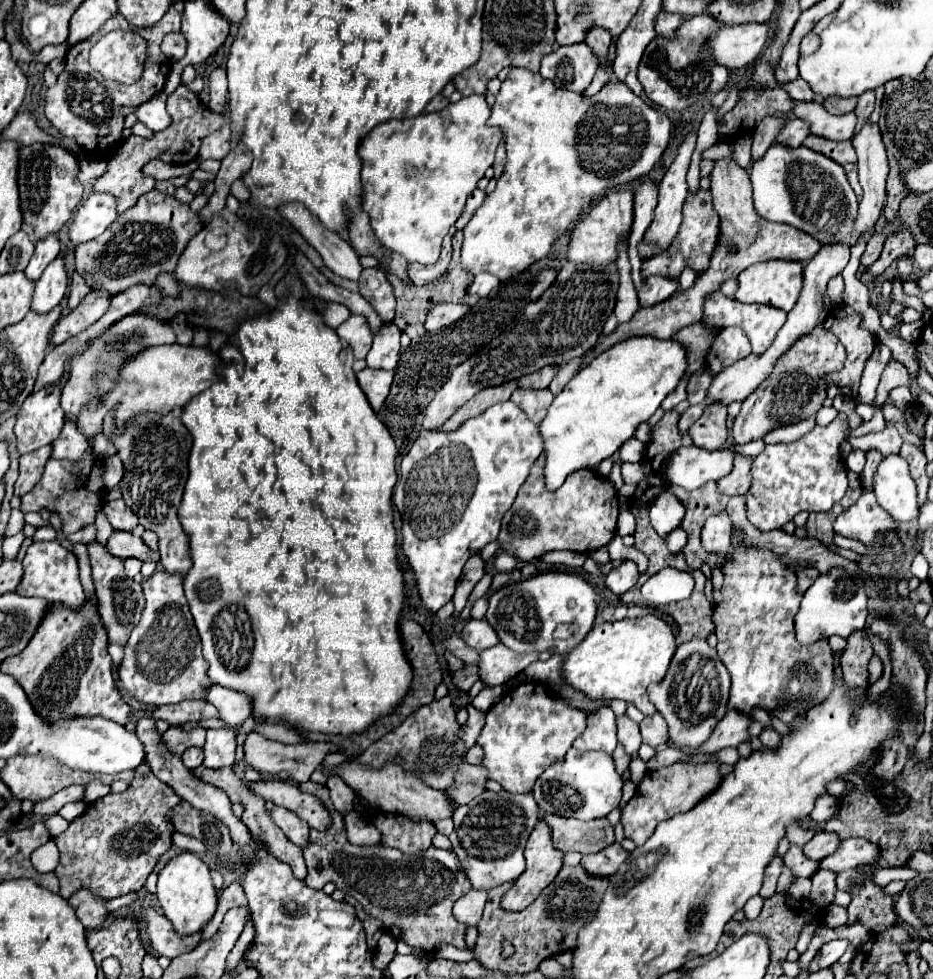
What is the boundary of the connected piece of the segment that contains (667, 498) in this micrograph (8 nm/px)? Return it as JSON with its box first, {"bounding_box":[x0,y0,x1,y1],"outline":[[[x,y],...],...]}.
{"bounding_box":[650,492,684,540],"outline":[[[664,492],[650,508],[650,522],[652,528],[658,532],[658,536],[662,540],[666,540],[666,536],[680,528],[684,518],[684,506],[668,492]]]}

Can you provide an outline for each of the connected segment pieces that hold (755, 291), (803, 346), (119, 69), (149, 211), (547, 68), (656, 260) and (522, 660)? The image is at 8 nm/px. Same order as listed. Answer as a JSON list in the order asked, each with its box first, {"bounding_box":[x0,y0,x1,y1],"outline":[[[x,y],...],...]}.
[{"bounding_box":[734,260,804,312],"outline":[[[770,260],[754,264],[738,276],[738,290],[734,294],[734,300],[744,304],[766,304],[790,312],[802,290],[802,270],[804,268],[800,262],[786,262],[786,260]]]},{"bounding_box":[732,324,846,444],"outline":[[[818,324],[806,338],[798,338],[782,358],[774,364],[770,376],[742,402],[742,412],[734,422],[732,436],[736,444],[748,444],[752,440],[764,438],[766,432],[778,426],[794,424],[804,418],[814,418],[826,400],[824,376],[832,370],[842,370],[846,360],[846,350],[840,340]]]},{"bounding_box":[90,32,146,84],"outline":[[[108,32],[90,52],[90,66],[104,78],[120,84],[134,84],[142,76],[146,60],[146,42],[134,32]]]},{"bounding_box":[76,190,204,296],"outline":[[[152,190],[138,198],[130,210],[122,212],[104,234],[76,248],[76,272],[82,274],[90,290],[104,290],[112,296],[122,294],[136,284],[156,286],[158,274],[174,274],[186,244],[202,228],[204,224],[188,204]]]},{"bounding_box":[540,42,598,94],"outline":[[[582,42],[572,46],[560,46],[556,48],[556,52],[544,56],[540,74],[546,80],[554,82],[558,88],[582,94],[592,82],[596,68],[598,60],[594,58],[592,50]]]},{"bounding_box":[640,190,720,280],"outline":[[[700,190],[698,194],[688,194],[682,214],[684,214],[682,226],[680,226],[674,242],[670,244],[670,248],[666,252],[642,262],[642,268],[640,268],[642,278],[664,276],[664,278],[678,280],[684,268],[692,268],[696,274],[702,274],[708,268],[710,258],[718,246],[718,236],[720,236],[720,218],[712,206],[712,196],[704,190]]]},{"bounding_box":[478,644,538,686],"outline":[[[496,644],[488,650],[478,652],[478,680],[484,682],[484,686],[500,686],[506,684],[510,678],[514,678],[516,674],[520,674],[522,670],[526,670],[526,666],[530,666],[538,654],[530,652],[530,654],[516,654],[510,648]]]}]

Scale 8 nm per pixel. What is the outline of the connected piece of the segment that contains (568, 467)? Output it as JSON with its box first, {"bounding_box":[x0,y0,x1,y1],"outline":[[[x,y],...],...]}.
{"bounding_box":[538,338,686,492],"outline":[[[630,338],[596,356],[564,386],[564,390],[550,404],[546,418],[538,424],[538,432],[542,434],[544,442],[542,454],[546,456],[544,462],[546,490],[556,492],[564,484],[566,476],[570,476],[576,470],[584,468],[598,470],[602,460],[610,458],[626,440],[634,436],[634,430],[642,420],[644,422],[650,420],[650,416],[660,408],[662,400],[676,388],[684,372],[686,372],[686,350],[682,348],[682,344],[674,340]]]}

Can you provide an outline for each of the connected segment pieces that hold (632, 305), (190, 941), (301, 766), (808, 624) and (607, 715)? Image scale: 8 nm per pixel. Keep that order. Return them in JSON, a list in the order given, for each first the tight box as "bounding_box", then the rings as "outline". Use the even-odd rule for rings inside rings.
[{"bounding_box":[599,238,640,340],"outline":[[[628,238],[618,244],[618,258],[616,266],[620,272],[620,288],[618,288],[618,300],[615,308],[604,324],[599,340],[613,332],[619,324],[628,322],[634,312],[640,308],[638,306],[638,294],[630,276],[630,260],[628,260]]]},{"bounding_box":[144,908,202,958],"outline":[[[146,908],[144,924],[146,924],[148,938],[150,938],[150,946],[152,946],[154,954],[158,954],[158,956],[176,958],[184,952],[194,950],[202,940],[200,934],[192,934],[186,938],[178,936],[174,932],[174,928],[170,926],[170,922],[166,918],[162,918],[162,914],[156,908]]]},{"bounding_box":[244,732,342,782],"outline":[[[252,732],[246,738],[244,744],[244,754],[246,754],[246,762],[250,766],[254,766],[254,770],[262,772],[262,774],[278,774],[282,770],[286,770],[290,774],[292,780],[296,782],[306,782],[310,780],[310,774],[320,766],[320,762],[324,760],[326,754],[332,752],[342,752],[342,748],[328,744],[328,742],[298,742],[298,744],[282,744],[282,742],[274,742],[274,740],[266,740],[264,736]]]},{"bounding_box":[794,568,868,644],"outline":[[[834,568],[824,574],[818,574],[816,582],[804,592],[800,610],[794,618],[796,638],[800,644],[814,644],[820,638],[842,636],[848,638],[850,634],[858,632],[866,624],[866,602],[868,596],[864,592],[864,582],[858,574],[850,574],[848,570]]]},{"bounding_box":[574,706,616,754],"outline":[[[602,706],[598,712],[588,714],[586,730],[574,740],[574,748],[580,752],[602,750],[612,754],[616,744],[616,716],[610,706]]]}]

